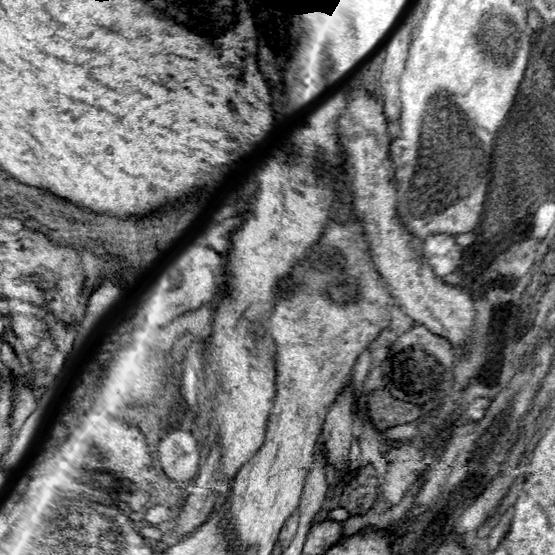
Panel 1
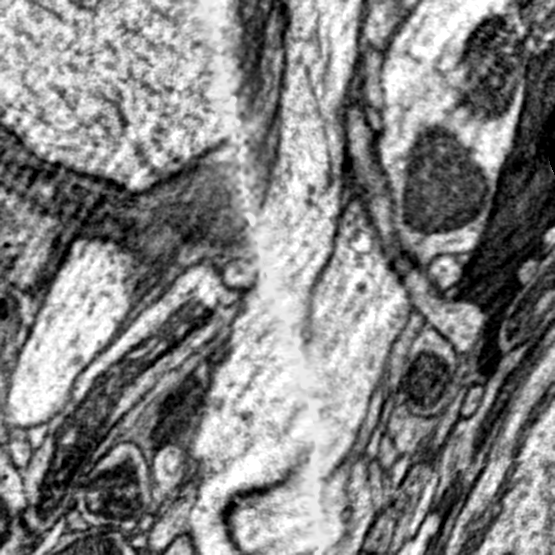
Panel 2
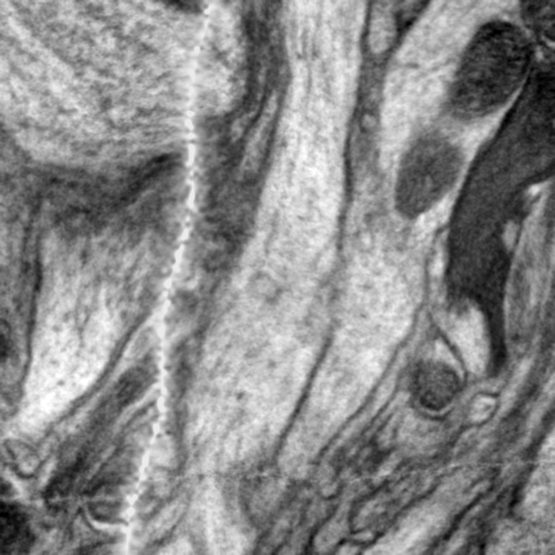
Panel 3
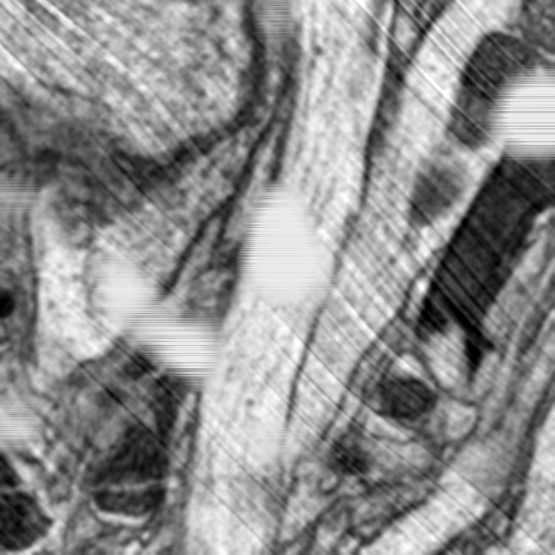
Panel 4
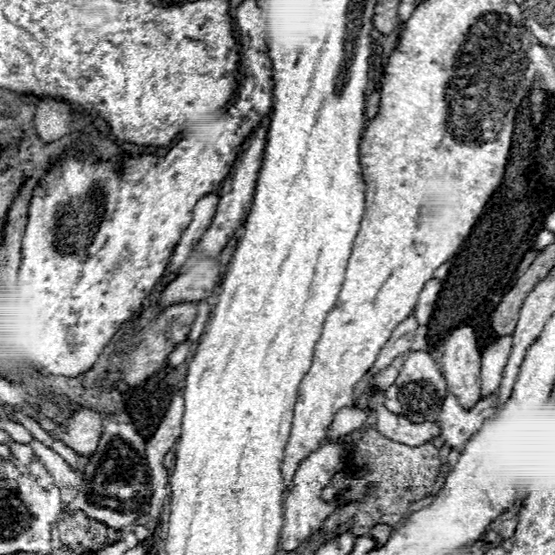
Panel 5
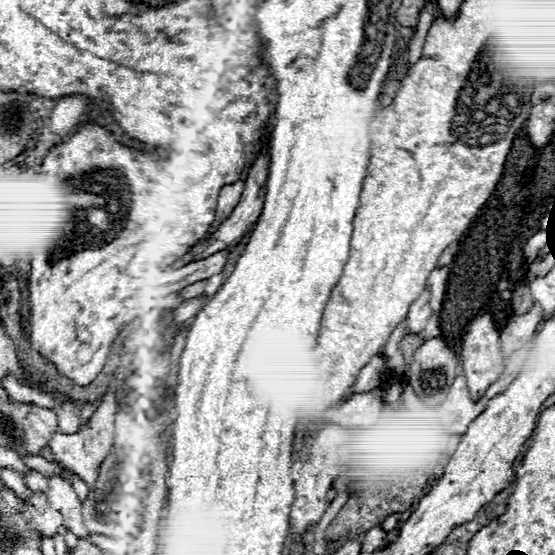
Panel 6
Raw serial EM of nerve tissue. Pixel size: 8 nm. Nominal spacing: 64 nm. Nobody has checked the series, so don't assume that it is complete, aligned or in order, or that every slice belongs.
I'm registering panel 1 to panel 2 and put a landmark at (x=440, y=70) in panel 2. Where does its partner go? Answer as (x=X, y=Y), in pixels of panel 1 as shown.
(x=449, y=59)

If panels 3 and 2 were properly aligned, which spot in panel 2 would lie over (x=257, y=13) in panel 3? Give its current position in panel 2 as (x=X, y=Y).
(x=248, y=0)

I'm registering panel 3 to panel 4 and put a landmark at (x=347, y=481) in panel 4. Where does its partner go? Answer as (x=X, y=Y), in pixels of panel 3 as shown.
(x=351, y=484)

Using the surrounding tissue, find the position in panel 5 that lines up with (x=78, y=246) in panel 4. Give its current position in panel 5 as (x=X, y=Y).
(x=72, y=255)

